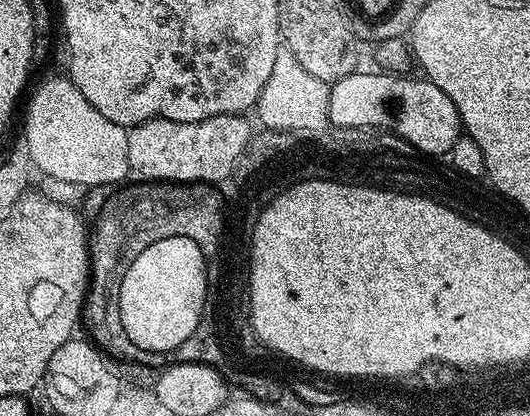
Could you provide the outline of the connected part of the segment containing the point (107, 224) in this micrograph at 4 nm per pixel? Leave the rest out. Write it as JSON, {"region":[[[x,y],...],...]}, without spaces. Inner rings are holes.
{"region":[[[138,183],[138,193],[129,193],[125,187],[119,188],[118,193],[108,199],[97,216],[98,222],[92,225],[92,240],[88,245],[90,279],[86,286],[86,302],[82,304],[80,321],[84,329],[86,325],[85,336],[93,341],[107,358],[146,364],[150,361],[152,351],[136,347],[136,343],[132,343],[123,331],[120,319],[120,283],[124,283],[124,275],[132,259],[136,259],[136,255],[144,251],[146,241],[152,239],[144,231],[148,217],[152,217],[152,201],[146,193],[146,183]]]}

